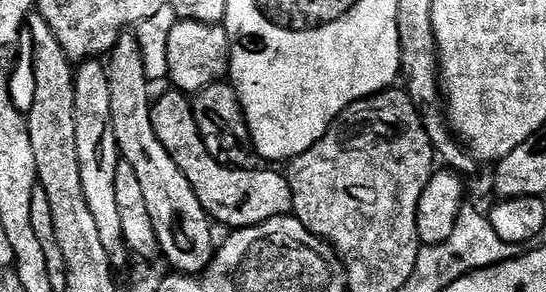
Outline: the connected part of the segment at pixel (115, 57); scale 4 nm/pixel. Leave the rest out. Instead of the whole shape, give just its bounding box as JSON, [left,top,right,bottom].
[107,30,214,276]

